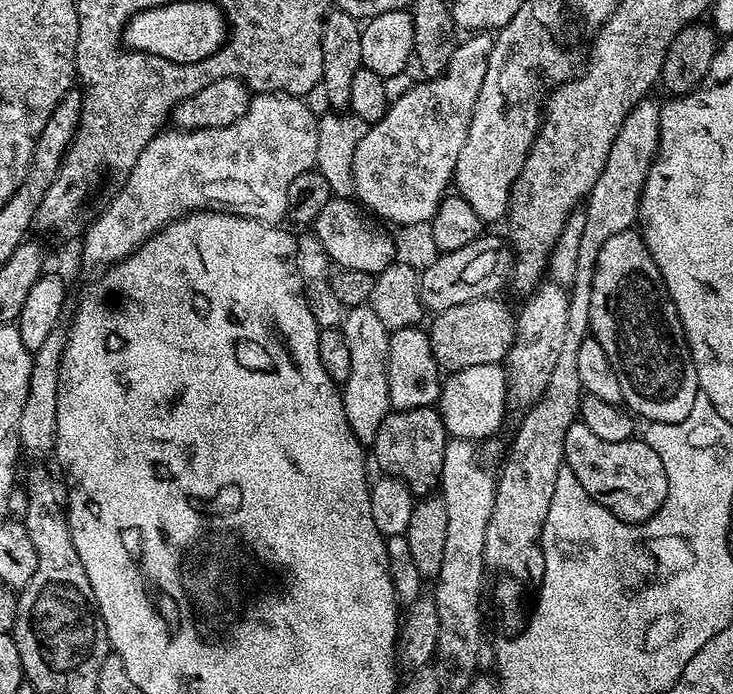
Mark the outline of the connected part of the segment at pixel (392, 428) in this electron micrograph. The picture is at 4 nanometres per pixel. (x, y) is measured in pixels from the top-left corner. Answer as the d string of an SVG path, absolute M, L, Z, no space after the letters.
M435 407L392 410L382 426L378 426L378 434L370 445L370 456L374 464L376 459L383 475L398 478L412 491L413 497L423 498L437 491L442 474L443 452L449 439Z

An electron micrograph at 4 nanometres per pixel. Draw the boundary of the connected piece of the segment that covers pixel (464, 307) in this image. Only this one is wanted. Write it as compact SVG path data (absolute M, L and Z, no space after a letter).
M484 296L480 300L462 302L431 317L432 328L427 329L433 356L441 369L457 372L466 366L500 364L508 355L516 333L516 317L500 298Z

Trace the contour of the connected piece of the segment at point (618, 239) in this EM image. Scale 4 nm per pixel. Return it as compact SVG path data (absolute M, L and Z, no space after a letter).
M629 230L614 234L612 238L606 238L606 242L602 242L602 248L598 250L590 294L590 318L591 335L600 343L602 350L606 350L606 358L610 358L614 374L618 374L624 404L637 417L645 416L645 421L648 422L658 424L682 422L682 418L690 414L694 398L700 392L698 374L692 361L692 351L688 349L688 339L684 337L684 327L678 318L678 310L668 297L662 274L639 231Z

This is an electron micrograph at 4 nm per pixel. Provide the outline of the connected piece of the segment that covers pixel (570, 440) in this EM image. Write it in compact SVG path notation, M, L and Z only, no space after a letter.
M575 422L566 430L563 463L574 470L574 478L578 478L589 498L625 522L643 522L651 518L668 493L662 458L658 458L642 438L606 442L588 426Z

